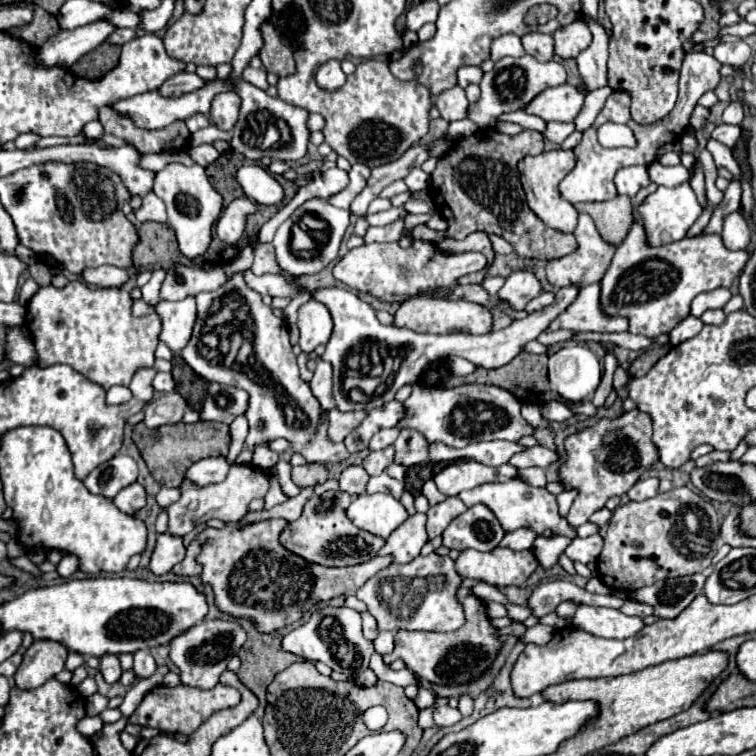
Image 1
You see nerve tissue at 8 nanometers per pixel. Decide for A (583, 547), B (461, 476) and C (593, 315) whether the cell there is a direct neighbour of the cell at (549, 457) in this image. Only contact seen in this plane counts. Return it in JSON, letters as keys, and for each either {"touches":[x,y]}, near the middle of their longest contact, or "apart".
{"A":"apart","B":{"touches":[513,465]},"C":"apart"}

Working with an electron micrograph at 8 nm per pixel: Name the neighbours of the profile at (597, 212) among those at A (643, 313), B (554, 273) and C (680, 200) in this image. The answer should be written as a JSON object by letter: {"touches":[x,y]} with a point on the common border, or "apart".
{"A":{"touches":[628,233]},"B":{"touches":[597,229]},"C":{"touches":[634,213]}}

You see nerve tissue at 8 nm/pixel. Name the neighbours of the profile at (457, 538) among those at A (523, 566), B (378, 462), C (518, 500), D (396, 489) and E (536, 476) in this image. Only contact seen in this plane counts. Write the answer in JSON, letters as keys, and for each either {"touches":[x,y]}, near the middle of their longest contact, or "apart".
{"A":{"touches":[479,550]},"B":"apart","C":{"touches":[492,513]},"D":"apart","E":"apart"}

